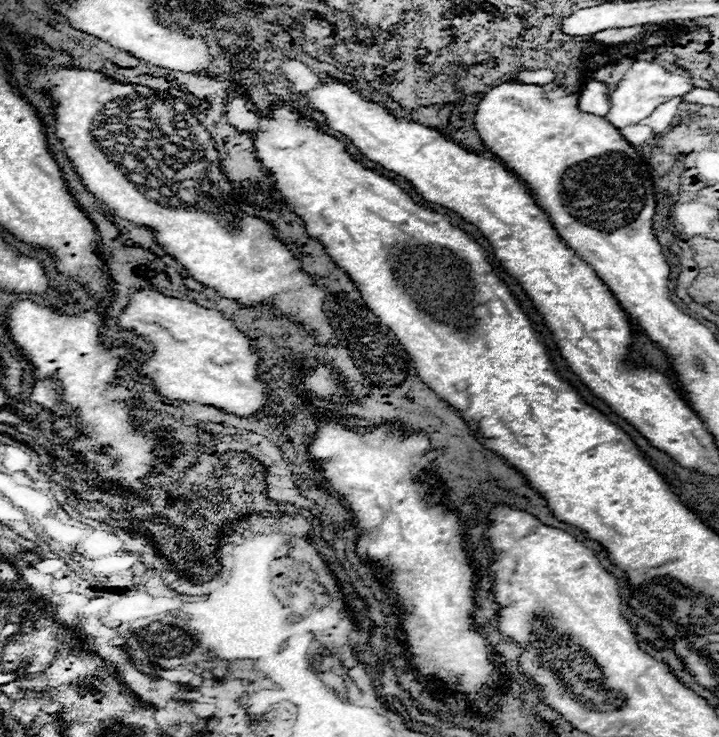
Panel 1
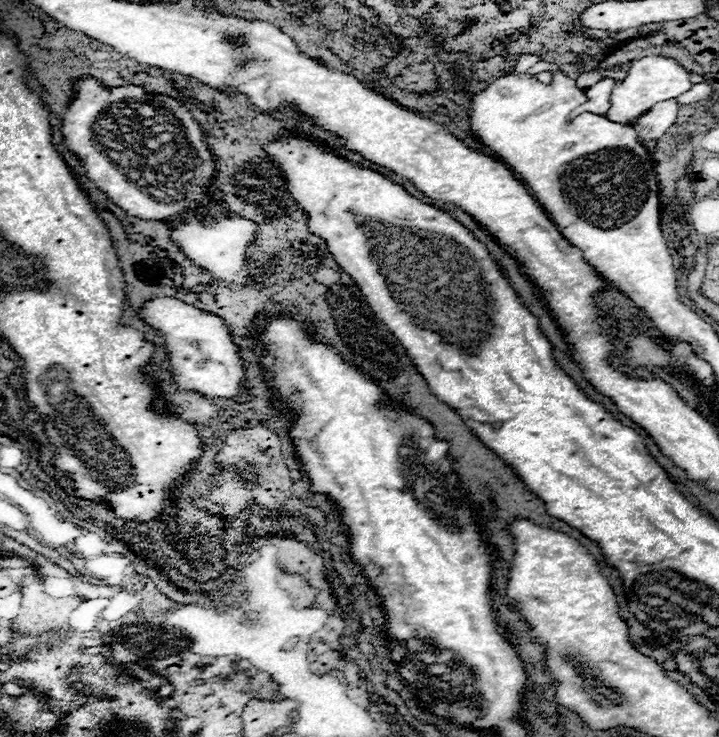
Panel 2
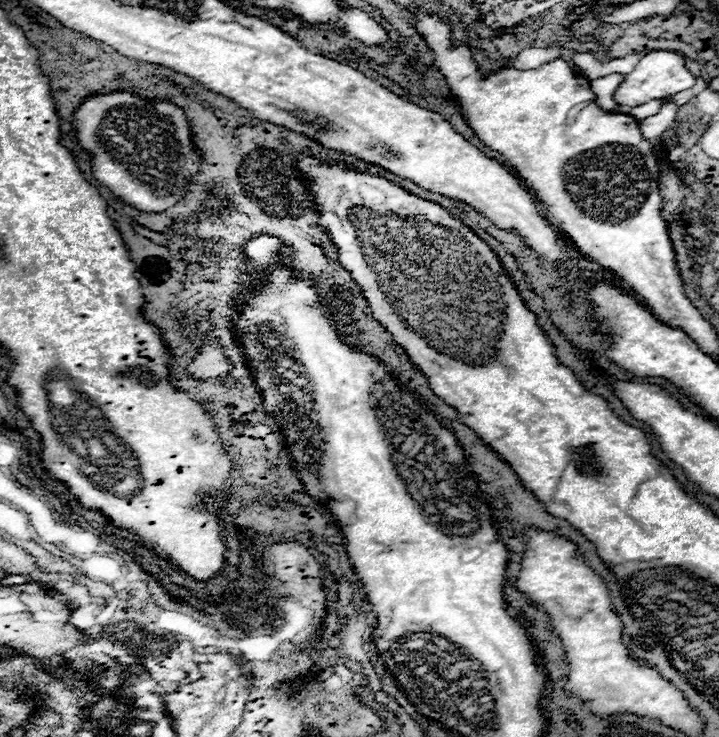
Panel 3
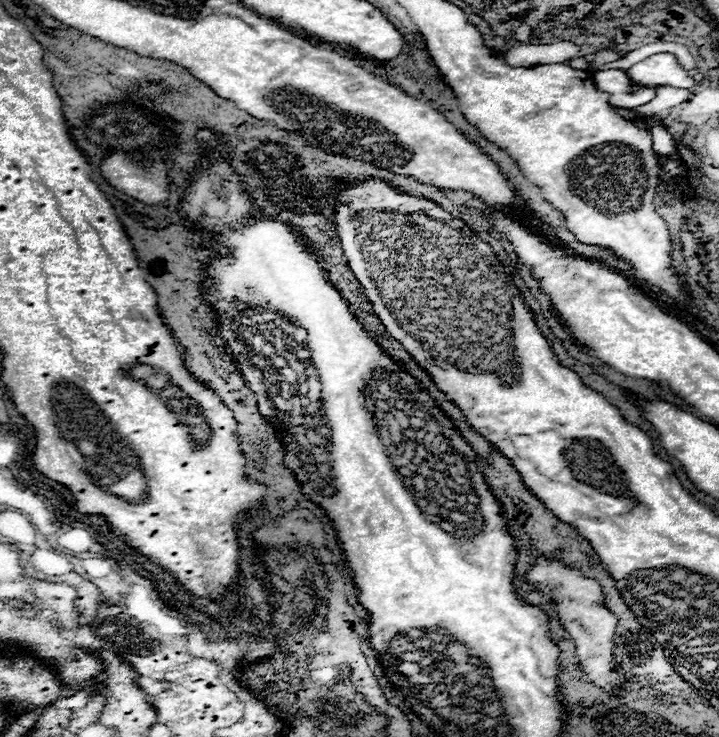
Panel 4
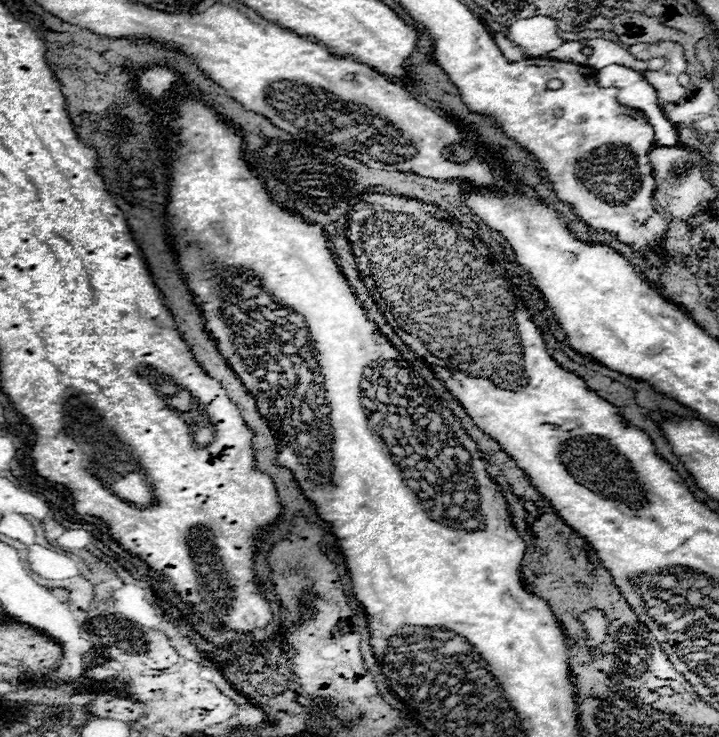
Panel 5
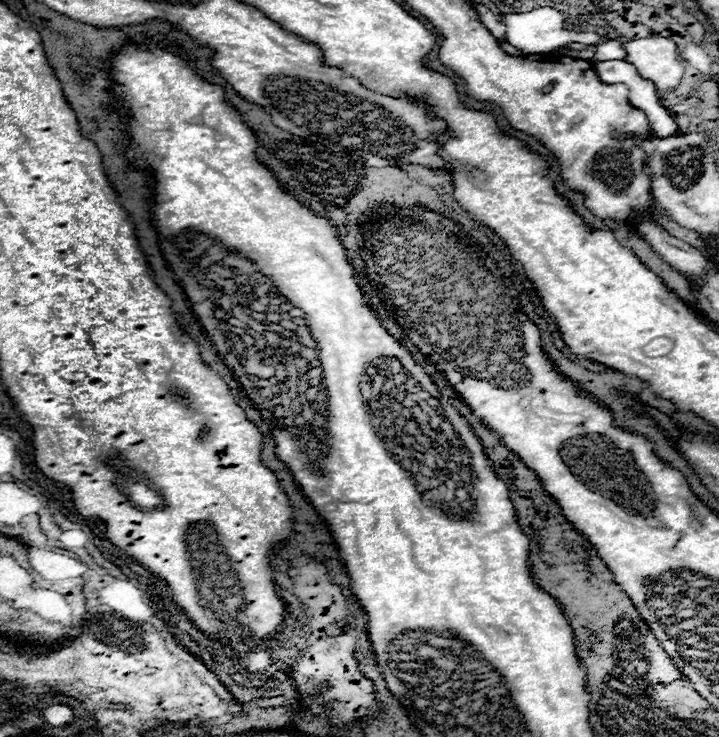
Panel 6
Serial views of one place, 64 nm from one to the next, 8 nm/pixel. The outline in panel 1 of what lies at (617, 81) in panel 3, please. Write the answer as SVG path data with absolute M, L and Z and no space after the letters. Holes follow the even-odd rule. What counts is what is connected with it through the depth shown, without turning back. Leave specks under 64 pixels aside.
M598 80L586 82L582 90L582 98L579 102L579 110L584 110L594 116L606 116L610 104L608 104L608 86Z

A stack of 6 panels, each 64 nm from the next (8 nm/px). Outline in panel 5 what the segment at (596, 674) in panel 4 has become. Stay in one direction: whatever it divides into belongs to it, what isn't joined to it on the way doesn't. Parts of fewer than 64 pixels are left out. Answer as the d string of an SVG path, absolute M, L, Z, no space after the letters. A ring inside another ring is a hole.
M590 610L590 612L584 612L580 616L586 632L588 632L588 640L592 640L592 646L600 646L604 636L606 636L606 618L602 612L596 612L596 610Z

